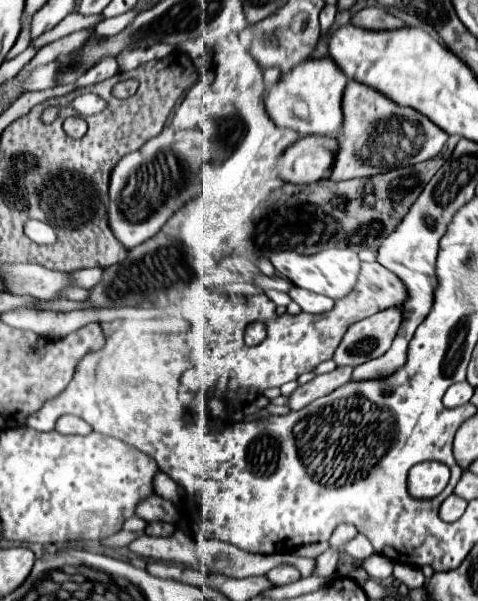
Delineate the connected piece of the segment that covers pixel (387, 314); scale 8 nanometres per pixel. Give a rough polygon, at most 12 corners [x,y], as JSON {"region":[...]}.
{"region":[[401,307],[353,323],[337,365],[381,357],[397,335]]}

